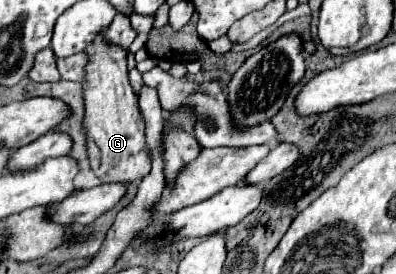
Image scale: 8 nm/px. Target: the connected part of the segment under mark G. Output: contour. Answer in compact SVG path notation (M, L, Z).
M97 33L91 43L93 53L85 65L85 117L83 131L87 135L87 157L93 173L101 183L133 183L151 169L143 145L143 119L139 117L137 97L127 77L127 51L121 45L105 41L105 33Z

